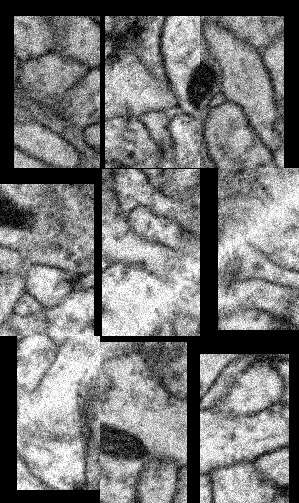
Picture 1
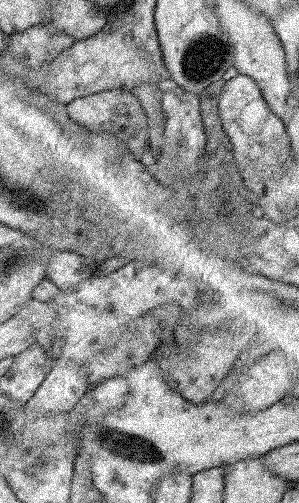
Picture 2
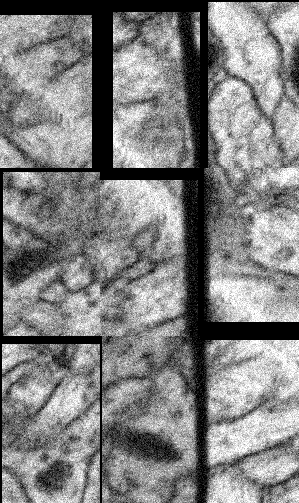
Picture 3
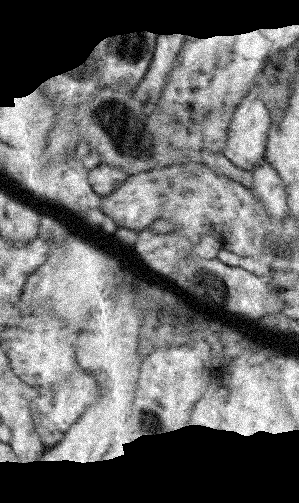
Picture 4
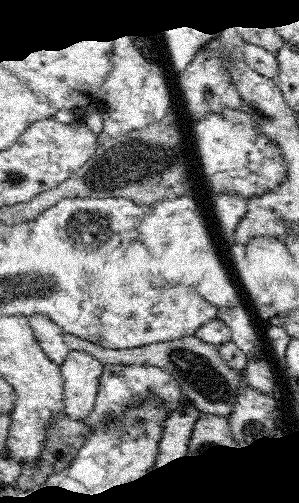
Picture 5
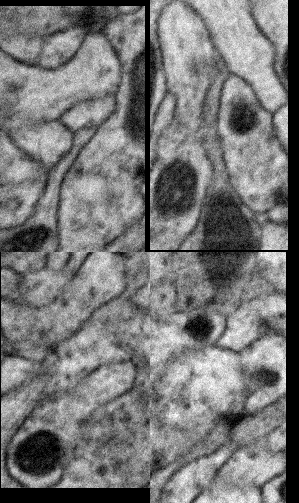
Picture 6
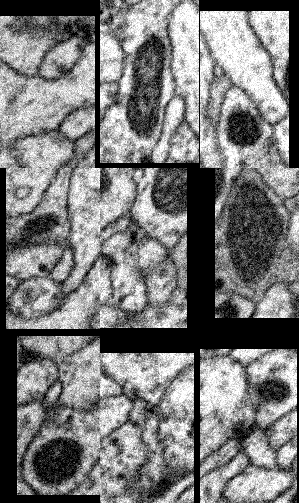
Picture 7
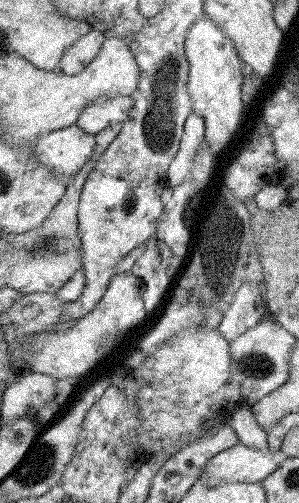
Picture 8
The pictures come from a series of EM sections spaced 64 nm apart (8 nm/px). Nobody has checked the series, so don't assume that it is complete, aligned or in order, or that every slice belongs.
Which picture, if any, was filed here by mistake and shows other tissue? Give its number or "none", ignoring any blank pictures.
none

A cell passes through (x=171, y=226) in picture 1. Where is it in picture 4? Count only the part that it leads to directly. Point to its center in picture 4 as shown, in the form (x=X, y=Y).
(x=162, y=253)

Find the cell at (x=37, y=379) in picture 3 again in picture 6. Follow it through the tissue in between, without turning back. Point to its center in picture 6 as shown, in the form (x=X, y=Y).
(x=15, y=372)

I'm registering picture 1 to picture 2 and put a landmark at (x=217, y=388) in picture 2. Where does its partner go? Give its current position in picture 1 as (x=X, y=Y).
(x=205, y=395)

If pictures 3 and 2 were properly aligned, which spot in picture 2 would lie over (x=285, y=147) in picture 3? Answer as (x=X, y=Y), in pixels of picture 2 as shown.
(x=295, y=145)

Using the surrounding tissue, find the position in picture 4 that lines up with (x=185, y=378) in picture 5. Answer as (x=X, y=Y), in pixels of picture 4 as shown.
(x=143, y=128)

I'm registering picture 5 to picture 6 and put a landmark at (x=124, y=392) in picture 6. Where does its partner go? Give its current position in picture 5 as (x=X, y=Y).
(x=280, y=241)

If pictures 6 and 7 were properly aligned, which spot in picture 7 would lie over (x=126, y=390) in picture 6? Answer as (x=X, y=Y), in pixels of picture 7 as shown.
(x=120, y=423)

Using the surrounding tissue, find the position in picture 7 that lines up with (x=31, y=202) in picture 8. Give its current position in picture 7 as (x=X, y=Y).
(x=23, y=185)

